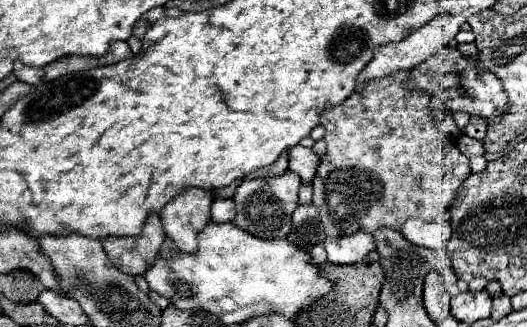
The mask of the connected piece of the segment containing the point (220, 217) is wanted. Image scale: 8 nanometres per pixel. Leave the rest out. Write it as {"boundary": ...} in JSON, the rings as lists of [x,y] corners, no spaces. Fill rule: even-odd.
{"boundary":[[[216,199],[212,203],[212,221],[216,221],[216,223],[234,221],[234,201],[232,199]]]}

